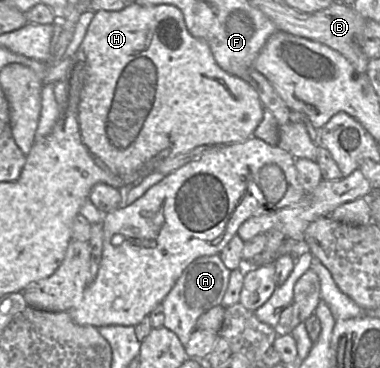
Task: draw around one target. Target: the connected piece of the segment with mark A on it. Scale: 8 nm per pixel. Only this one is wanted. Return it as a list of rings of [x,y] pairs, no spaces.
[[[219,255],[202,256],[195,259],[181,274],[174,287],[162,301],[164,310],[163,326],[174,332],[183,346],[186,346],[196,329],[198,318],[209,309],[222,305],[229,284],[231,271]]]

